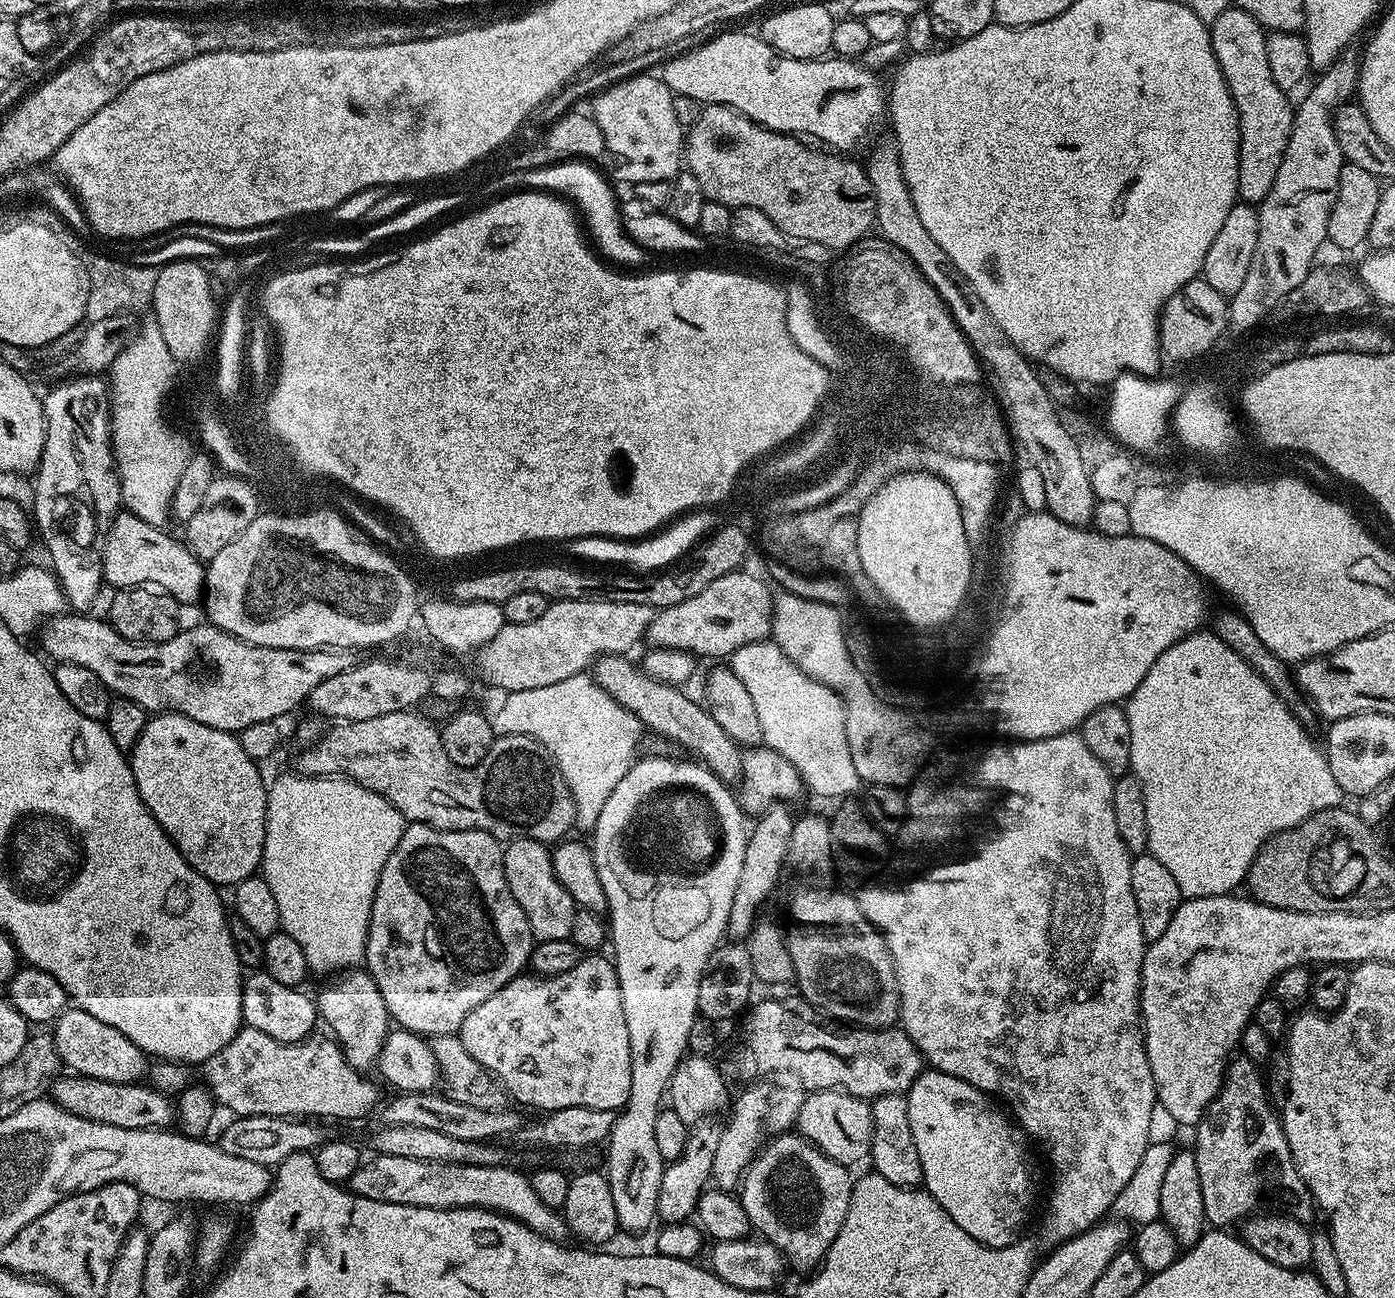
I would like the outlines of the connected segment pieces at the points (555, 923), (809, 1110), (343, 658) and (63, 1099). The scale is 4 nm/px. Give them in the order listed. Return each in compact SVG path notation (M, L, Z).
M525 836L521 840L507 841L504 848L504 873L506 886L510 886L510 894L514 894L514 902L518 902L518 906L522 906L522 914L526 914L533 941L558 942L571 937L574 914L578 909L566 886L562 886L554 874L552 854L545 841L531 840Z
M808 1092L794 1125L795 1131L809 1140L822 1154L845 1166L860 1164L872 1155L874 1122L867 1100L845 1092Z
M61 614L53 616L39 629L38 637L41 646L53 656L53 661L86 666L86 670L102 678L109 693L134 701L145 713L177 712L186 718L194 718L194 722L202 722L202 726L233 734L246 730L246 726L254 726L254 722L279 721L280 716L294 711L299 704L301 707L318 682L342 674L342 670L354 663L353 653L348 650L333 650L327 646L314 650L282 650L242 642L207 622L187 628L161 644L136 644L122 638L107 619L95 620L92 614Z
M64 1074L50 1084L50 1099L70 1114L93 1120L106 1126L118 1126L122 1130L146 1130L147 1128L171 1129L174 1124L174 1104L163 1092L144 1082L123 1084L102 1082L98 1078Z

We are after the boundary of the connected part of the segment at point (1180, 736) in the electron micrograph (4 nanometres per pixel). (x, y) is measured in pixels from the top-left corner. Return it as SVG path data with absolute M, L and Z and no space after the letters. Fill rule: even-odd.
M1197 630L1184 639L1179 640L1170 650L1150 666L1150 674L1142 678L1142 682L1136 687L1131 696L1126 700L1126 711L1130 722L1130 772L1138 778L1142 786L1142 798L1146 806L1146 830L1148 831L1148 852L1178 882L1181 897L1193 900L1194 898L1206 898L1207 896L1226 896L1237 891L1236 887L1243 885L1248 878L1248 871L1260 848L1272 836L1282 831L1288 831L1292 827L1299 826L1303 820L1311 815L1318 814L1327 808L1338 808L1342 804L1342 793L1338 782L1334 782L1334 774L1330 774L1327 755L1308 737L1309 729L1301 724L1292 714L1291 707L1285 704L1242 657L1237 656L1226 642L1216 637L1215 631Z

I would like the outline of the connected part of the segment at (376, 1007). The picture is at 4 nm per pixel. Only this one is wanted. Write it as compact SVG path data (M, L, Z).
M348 970L329 980L332 981L314 996L319 1019L340 1045L344 1061L350 1067L357 1070L371 1069L380 1057L382 1042L390 1031L386 1002L382 1002L382 994L367 970Z

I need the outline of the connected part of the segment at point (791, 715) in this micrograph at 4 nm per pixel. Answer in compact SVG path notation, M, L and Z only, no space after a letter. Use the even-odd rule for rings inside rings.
M771 639L759 640L738 650L730 657L730 667L738 678L742 678L742 686L746 686L746 694L754 701L754 710L758 714L758 723L762 725L762 741L767 747L773 748L794 770L798 770L804 787L816 796L825 796L832 800L835 796L848 798L856 787L861 787L862 781L858 770L854 770L854 758L850 754L850 746L846 738L846 714L844 701L834 690L830 690L822 682L810 678Z

